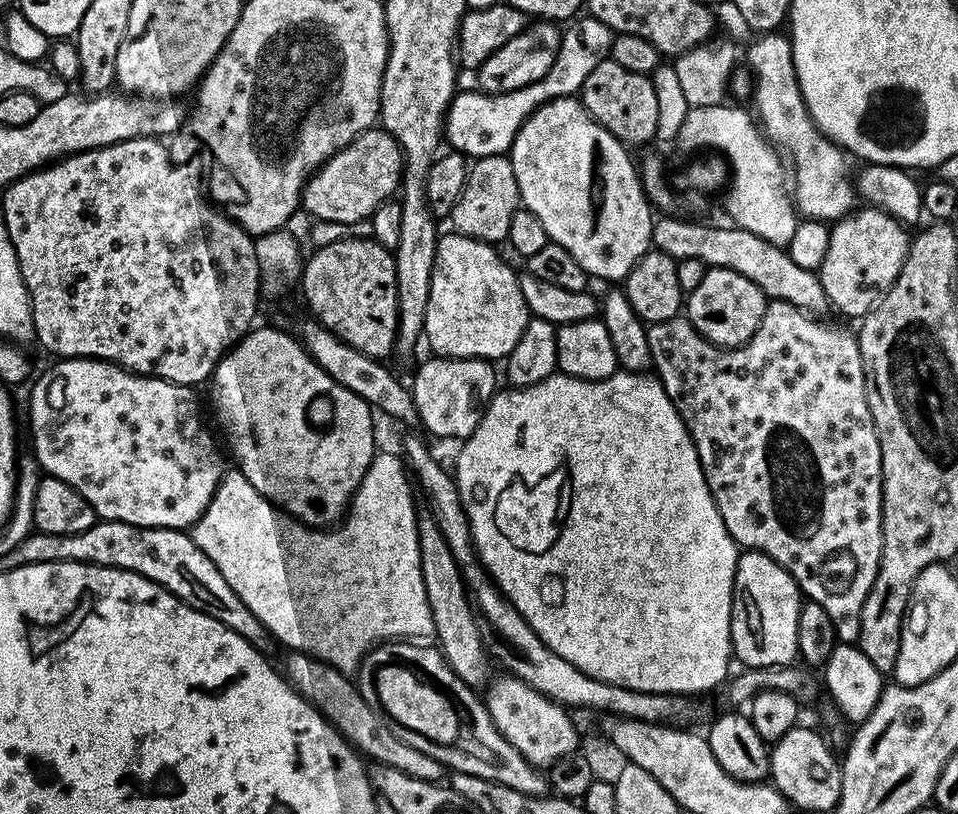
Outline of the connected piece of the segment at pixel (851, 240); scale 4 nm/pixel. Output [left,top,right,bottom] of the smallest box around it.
[818,206,909,318]

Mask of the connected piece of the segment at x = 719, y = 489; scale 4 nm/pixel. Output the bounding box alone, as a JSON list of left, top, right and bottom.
[647,300,882,644]

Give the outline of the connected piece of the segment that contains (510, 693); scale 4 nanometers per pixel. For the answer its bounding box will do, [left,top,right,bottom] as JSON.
[486,674,580,770]

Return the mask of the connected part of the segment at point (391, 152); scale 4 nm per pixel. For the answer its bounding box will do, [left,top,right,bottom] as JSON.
[302,126,404,226]

